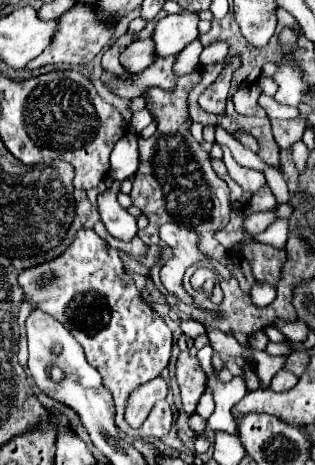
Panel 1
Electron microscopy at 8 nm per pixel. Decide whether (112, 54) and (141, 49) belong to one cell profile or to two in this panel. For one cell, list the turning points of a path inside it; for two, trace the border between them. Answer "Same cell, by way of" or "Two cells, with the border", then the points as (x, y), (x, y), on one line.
Two cells, with the border (130, 76), (129, 72), (126, 72), (126, 70), (124, 70), (124, 68), (122, 68), (122, 65), (120, 64), (121, 53), (133, 41), (151, 38)

